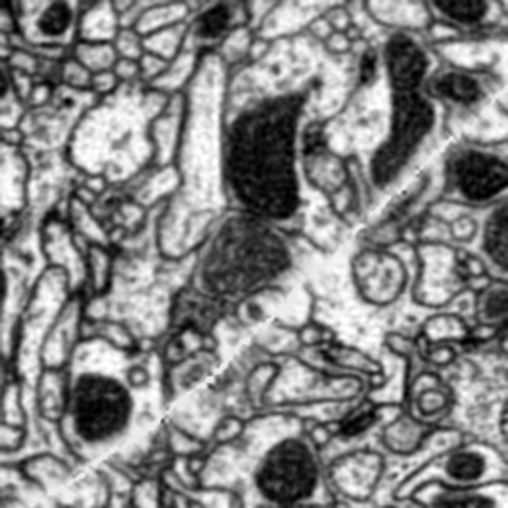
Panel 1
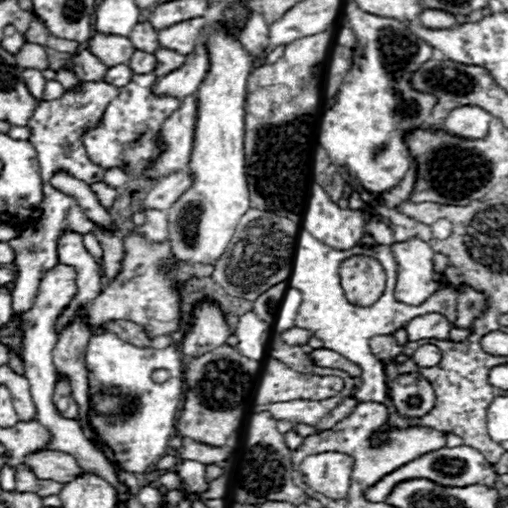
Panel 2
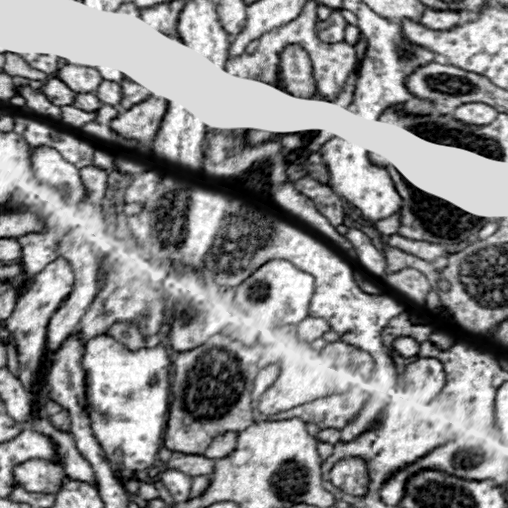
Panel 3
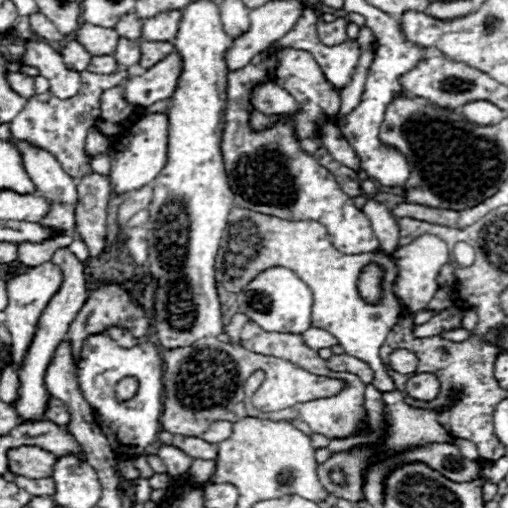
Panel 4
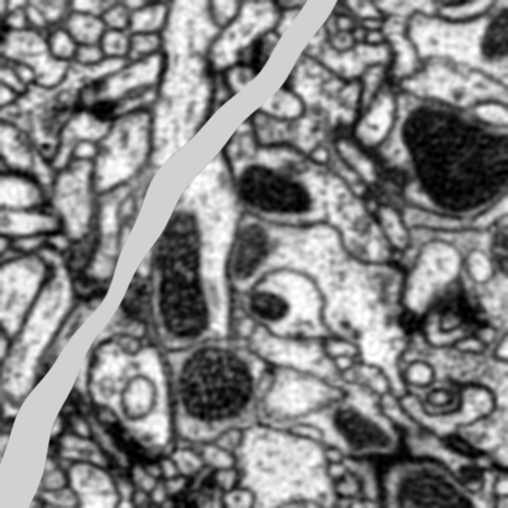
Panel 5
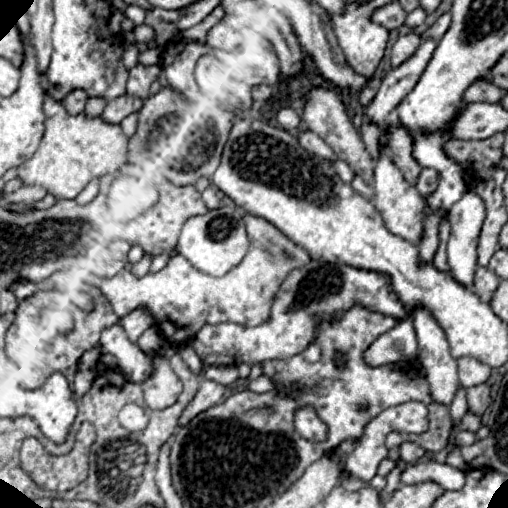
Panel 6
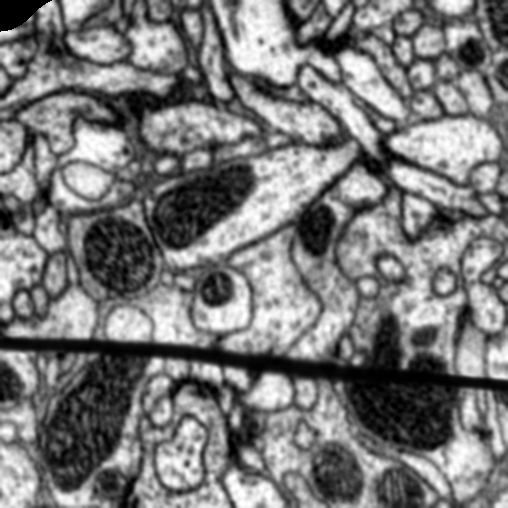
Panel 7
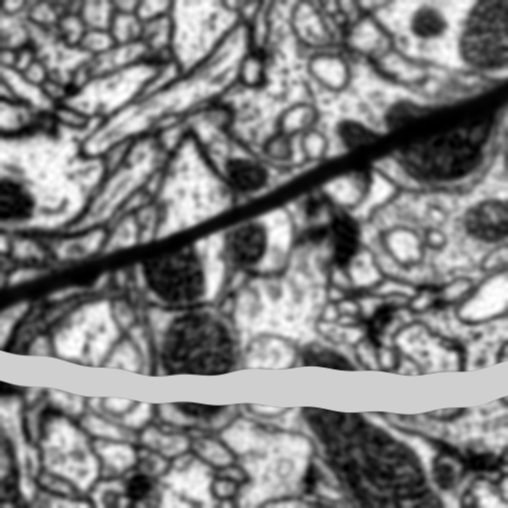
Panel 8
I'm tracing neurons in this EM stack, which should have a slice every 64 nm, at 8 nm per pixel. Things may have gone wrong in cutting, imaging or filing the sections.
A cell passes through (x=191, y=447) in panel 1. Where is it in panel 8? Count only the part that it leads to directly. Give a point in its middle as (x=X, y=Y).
(x=212, y=450)

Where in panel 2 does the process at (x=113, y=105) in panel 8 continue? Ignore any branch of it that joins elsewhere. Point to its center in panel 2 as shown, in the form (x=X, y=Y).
(x=184, y=83)

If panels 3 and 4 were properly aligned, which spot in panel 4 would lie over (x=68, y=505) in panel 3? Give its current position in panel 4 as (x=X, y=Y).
(x=66, y=490)

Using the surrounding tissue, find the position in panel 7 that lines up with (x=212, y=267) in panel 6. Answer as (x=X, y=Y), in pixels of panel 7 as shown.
(x=237, y=323)

